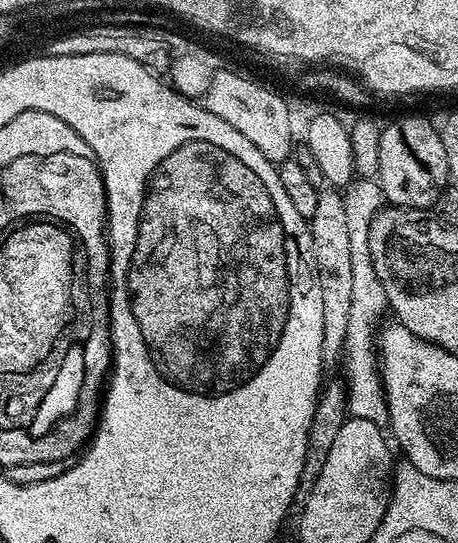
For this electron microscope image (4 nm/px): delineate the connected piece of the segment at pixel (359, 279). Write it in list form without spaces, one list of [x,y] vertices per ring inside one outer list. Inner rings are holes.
[[[356,179],[353,186],[346,189],[343,196],[346,225],[349,226],[350,263],[353,273],[353,290],[350,299],[348,333],[345,334],[345,366],[347,364],[347,410],[351,416],[365,418],[369,422],[383,426],[387,419],[387,395],[383,393],[383,377],[373,337],[375,323],[388,311],[385,286],[377,278],[373,268],[373,258],[369,252],[369,226],[371,218],[384,207],[385,197],[378,179]]]

